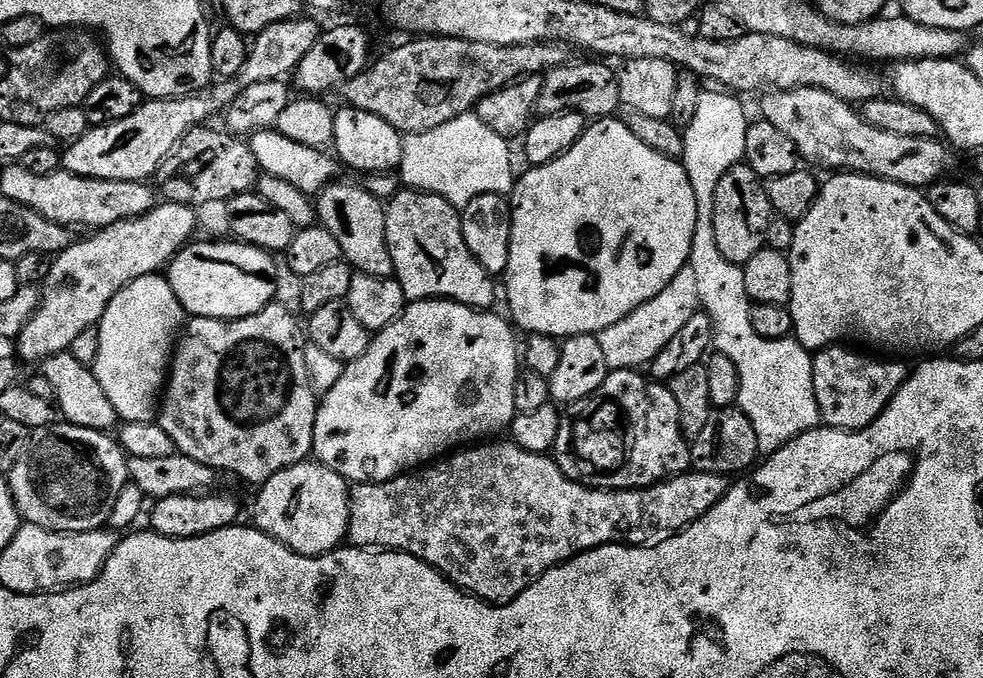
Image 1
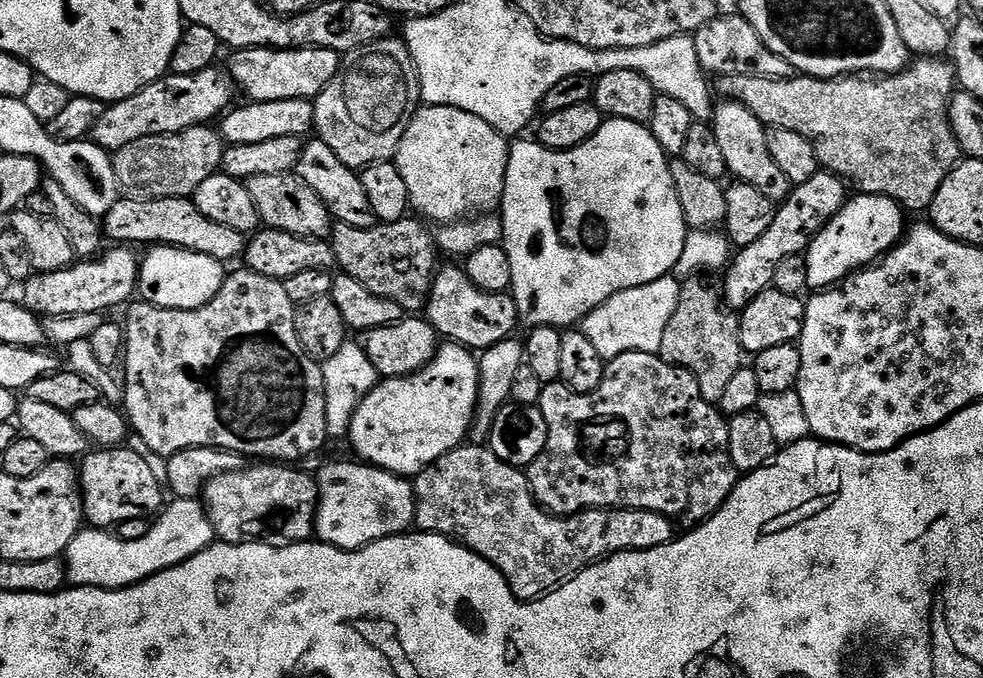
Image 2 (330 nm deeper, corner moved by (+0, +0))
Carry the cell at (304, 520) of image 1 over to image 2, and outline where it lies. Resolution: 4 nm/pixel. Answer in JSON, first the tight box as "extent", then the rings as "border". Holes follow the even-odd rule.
{"extent":[315,462,416,552],"border":[[[367,462],[356,464],[328,464],[318,472],[316,489],[320,497],[316,503],[315,535],[321,541],[335,548],[344,548],[355,552],[376,540],[385,540],[391,536],[399,537],[413,527],[416,519],[416,490],[405,477],[395,476],[384,468],[374,468]]]}

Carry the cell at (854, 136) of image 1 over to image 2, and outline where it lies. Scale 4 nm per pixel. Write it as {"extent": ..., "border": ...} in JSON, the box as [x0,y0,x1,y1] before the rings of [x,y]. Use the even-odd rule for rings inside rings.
{"extent":[694,16,794,80],"border":[[[716,16],[706,26],[702,26],[694,33],[698,62],[704,67],[705,73],[713,77],[721,76],[769,76],[779,80],[788,80],[794,75],[794,70],[786,58],[774,54],[758,38],[758,30],[750,26],[745,16]]]}

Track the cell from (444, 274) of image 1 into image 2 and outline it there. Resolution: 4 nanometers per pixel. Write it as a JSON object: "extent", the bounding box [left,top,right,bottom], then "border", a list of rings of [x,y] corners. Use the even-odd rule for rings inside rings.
{"extent":[426,266,518,350],"border":[[[456,266],[456,268],[441,267],[437,271],[436,281],[432,283],[432,289],[428,295],[426,319],[445,341],[460,344],[463,348],[469,350],[483,350],[494,347],[498,342],[509,339],[515,333],[512,331],[515,330],[516,324],[518,325],[516,304],[512,301],[511,295],[508,292],[483,292],[478,290],[464,273],[463,267],[460,266]]]}

